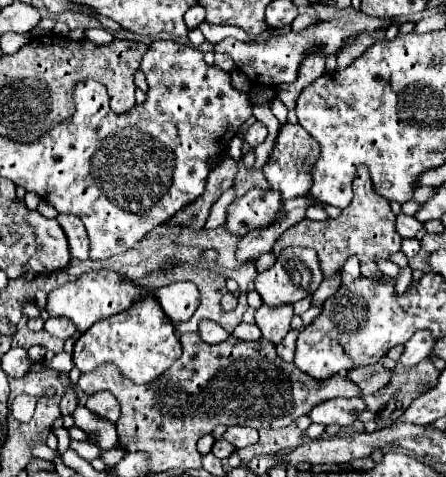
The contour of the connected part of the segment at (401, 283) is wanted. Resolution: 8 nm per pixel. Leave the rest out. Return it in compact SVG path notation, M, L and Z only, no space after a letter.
M407 265L406 267L401 268L399 277L396 279L395 284L396 295L402 296L406 292L411 281L412 281L412 269Z

